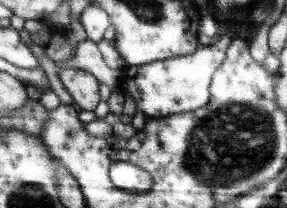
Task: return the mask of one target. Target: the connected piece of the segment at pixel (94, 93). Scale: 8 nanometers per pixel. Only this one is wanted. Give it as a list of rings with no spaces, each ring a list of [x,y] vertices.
[[[62,67],[57,71],[59,79],[73,98],[75,109],[81,113],[92,112],[102,100],[99,79],[86,70]]]

